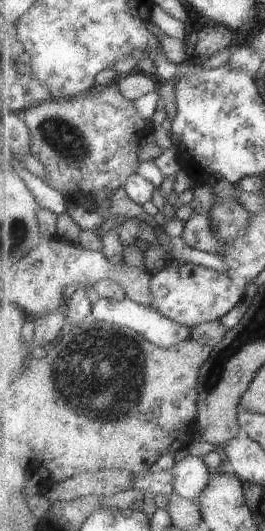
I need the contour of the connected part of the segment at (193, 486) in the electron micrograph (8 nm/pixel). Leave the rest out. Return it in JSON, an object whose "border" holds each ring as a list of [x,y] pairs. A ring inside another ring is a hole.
{"border":[[[187,455],[174,464],[172,470],[175,474],[175,493],[199,503],[213,477],[203,457]]]}

